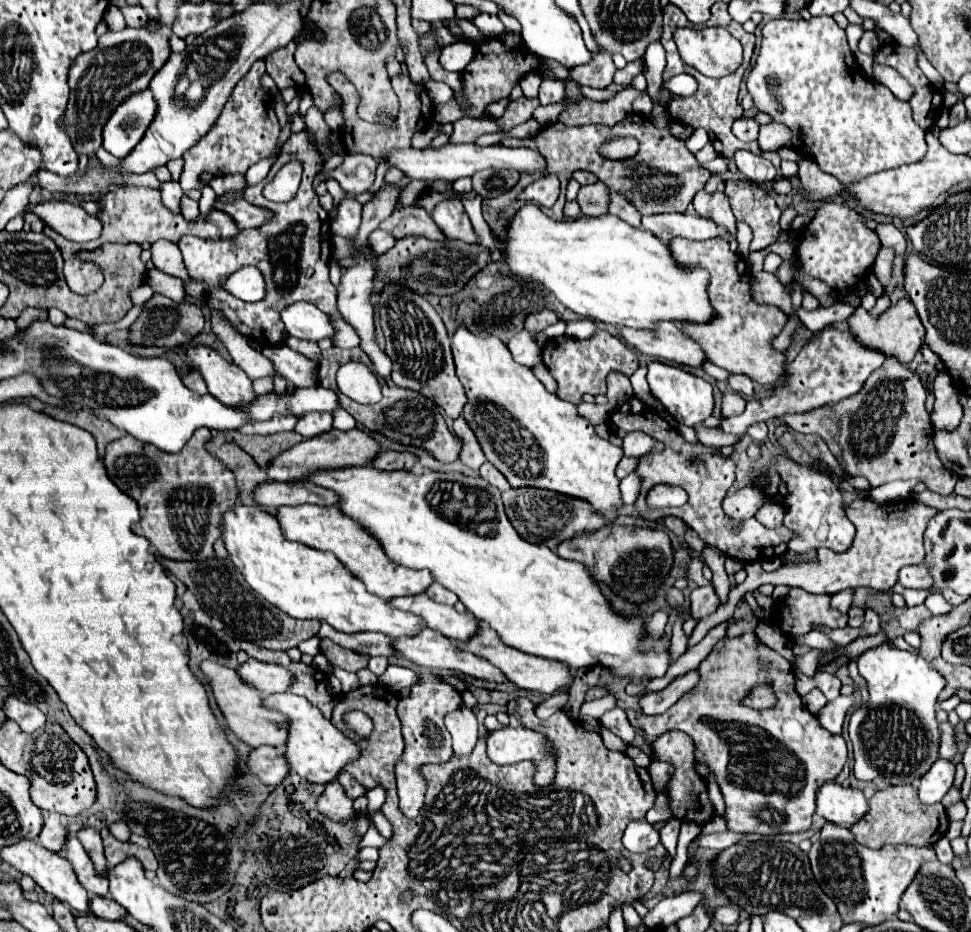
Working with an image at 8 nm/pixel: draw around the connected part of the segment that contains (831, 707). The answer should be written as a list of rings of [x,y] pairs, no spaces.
[[[854,690],[850,696],[840,696],[840,698],[828,702],[828,704],[820,710],[820,716],[818,716],[820,724],[822,724],[828,732],[832,732],[832,734],[842,734],[842,724],[844,724],[846,714],[848,714],[848,710],[854,706],[854,702],[860,700],[860,698],[862,698],[860,690]]]

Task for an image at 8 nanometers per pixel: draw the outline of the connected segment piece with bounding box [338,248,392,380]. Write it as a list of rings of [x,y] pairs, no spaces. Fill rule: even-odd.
[[[362,248],[360,252],[356,252],[360,256],[360,262],[354,268],[346,268],[342,272],[342,284],[338,286],[338,310],[342,314],[342,318],[358,332],[360,336],[360,346],[362,350],[370,356],[370,360],[374,362],[376,372],[388,380],[392,374],[392,362],[390,358],[376,346],[374,342],[374,306],[370,302],[370,294],[372,294],[372,278],[374,278],[374,252],[370,248]]]

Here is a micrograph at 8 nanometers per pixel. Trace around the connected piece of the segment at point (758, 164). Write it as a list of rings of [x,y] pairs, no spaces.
[[[738,150],[734,154],[734,162],[738,166],[738,170],[752,182],[756,184],[772,184],[776,180],[776,168],[772,166],[770,160],[762,158],[762,156],[754,156],[748,150]]]

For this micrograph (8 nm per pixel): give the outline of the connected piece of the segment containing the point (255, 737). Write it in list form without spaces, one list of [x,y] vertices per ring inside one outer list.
[[[206,660],[200,664],[200,670],[202,674],[208,678],[210,682],[210,688],[212,688],[212,694],[216,698],[216,704],[226,720],[226,726],[242,740],[246,742],[248,746],[256,748],[256,746],[282,746],[286,742],[286,718],[278,712],[270,712],[266,708],[262,708],[262,696],[246,686],[240,676],[232,670],[232,668],[226,668],[226,666],[220,666],[212,660]]]

